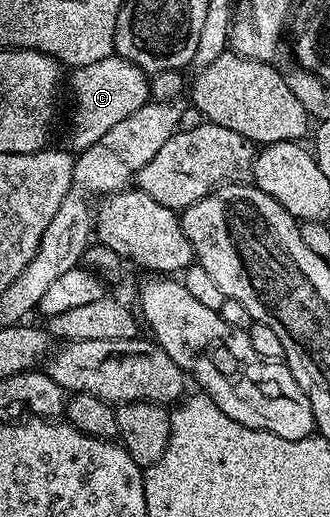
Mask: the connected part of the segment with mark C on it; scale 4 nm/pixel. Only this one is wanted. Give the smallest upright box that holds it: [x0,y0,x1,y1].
[68,54,151,153]

